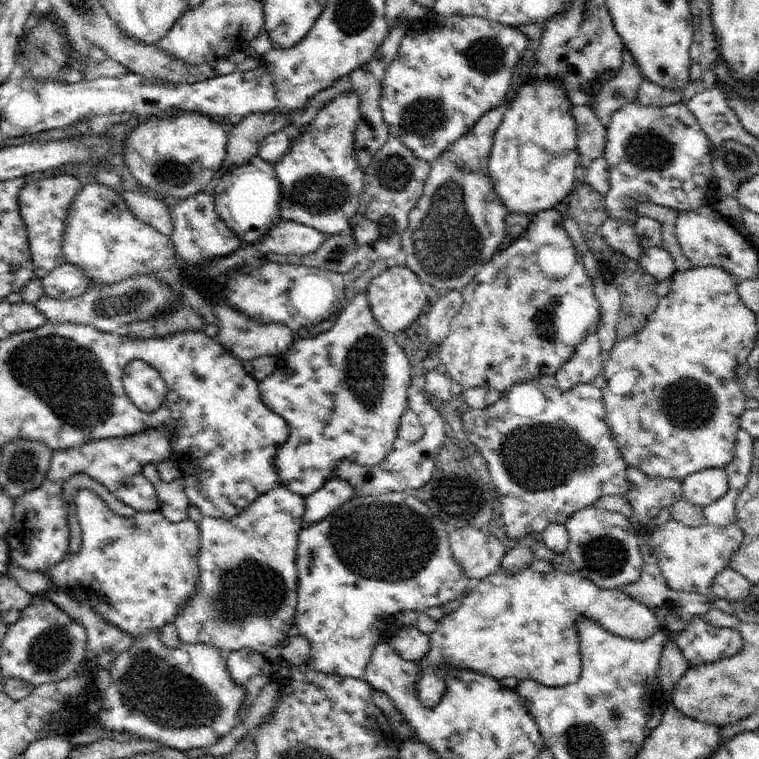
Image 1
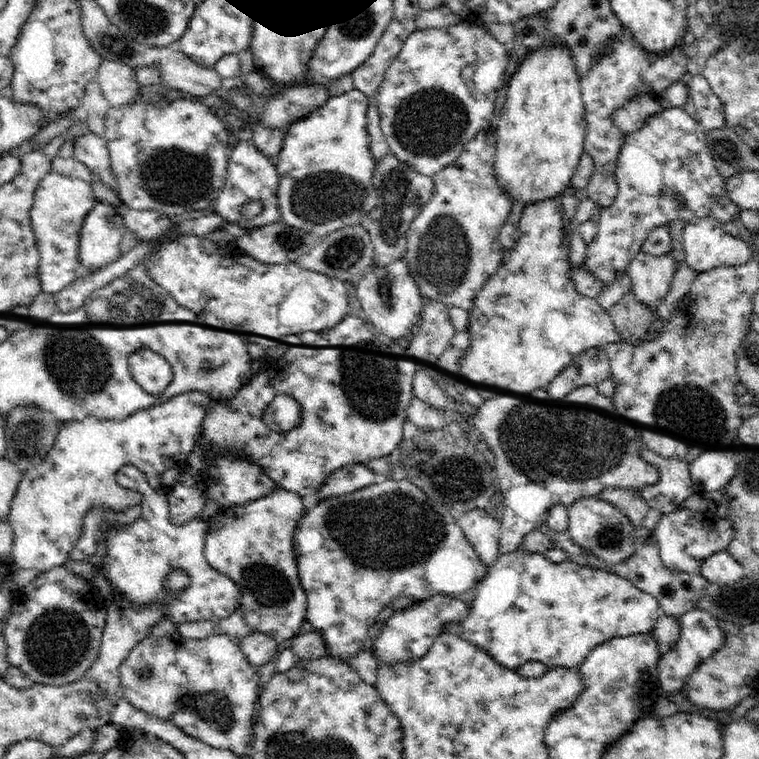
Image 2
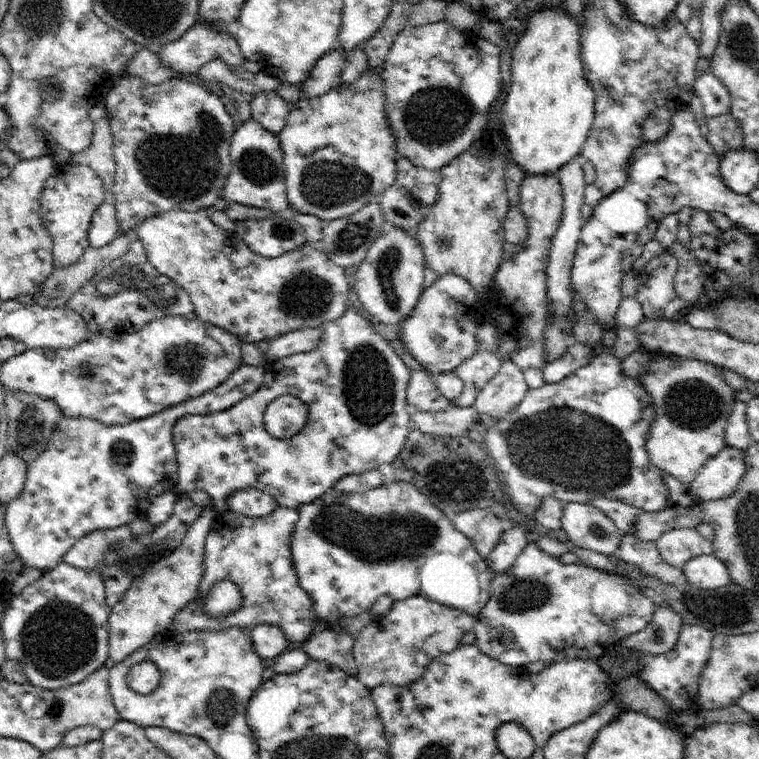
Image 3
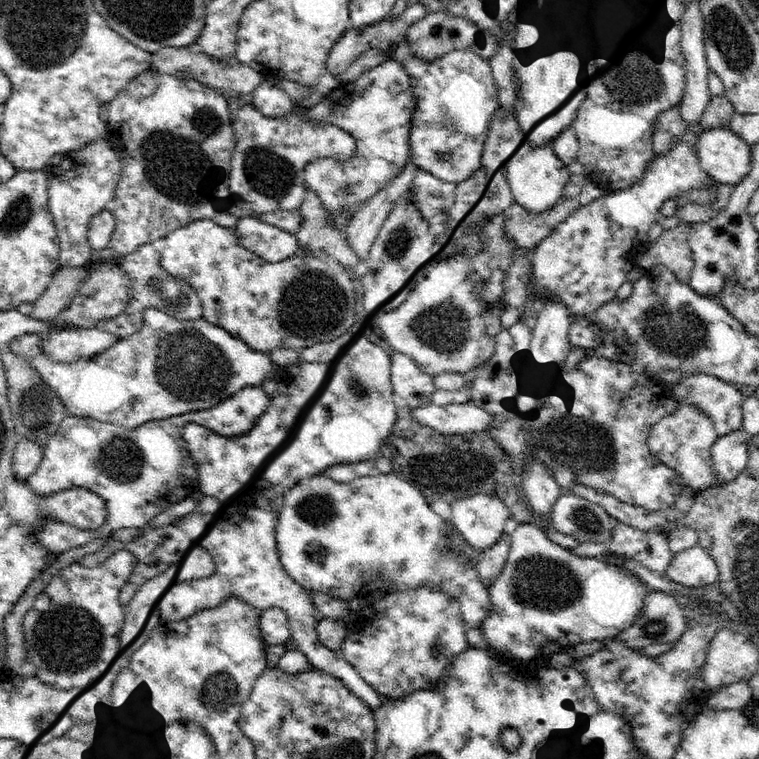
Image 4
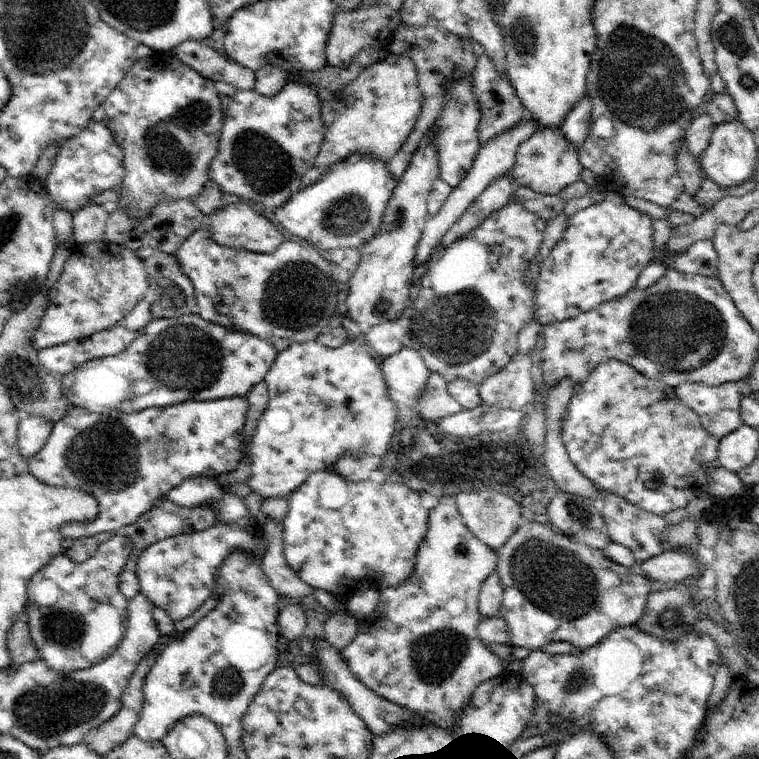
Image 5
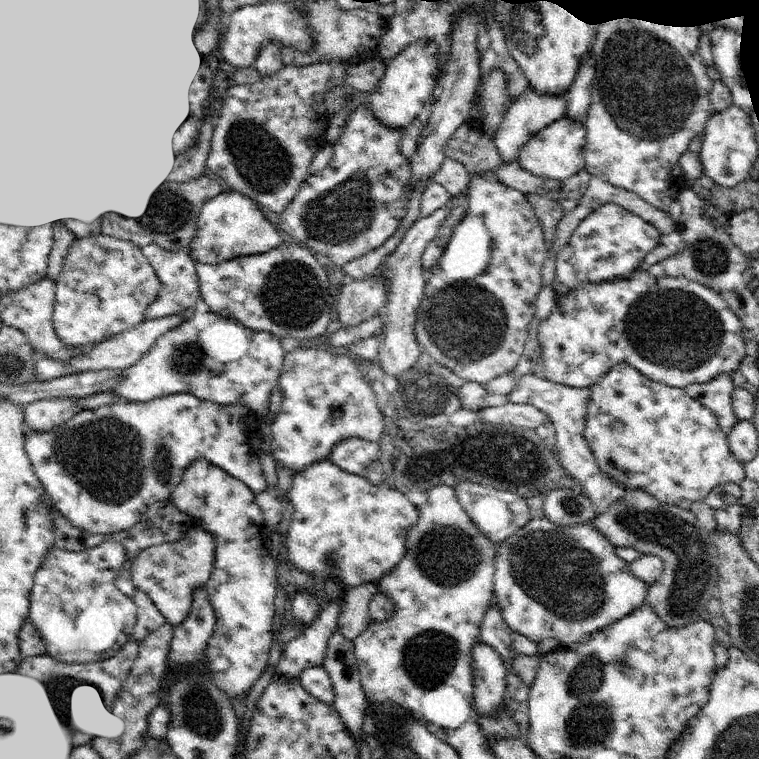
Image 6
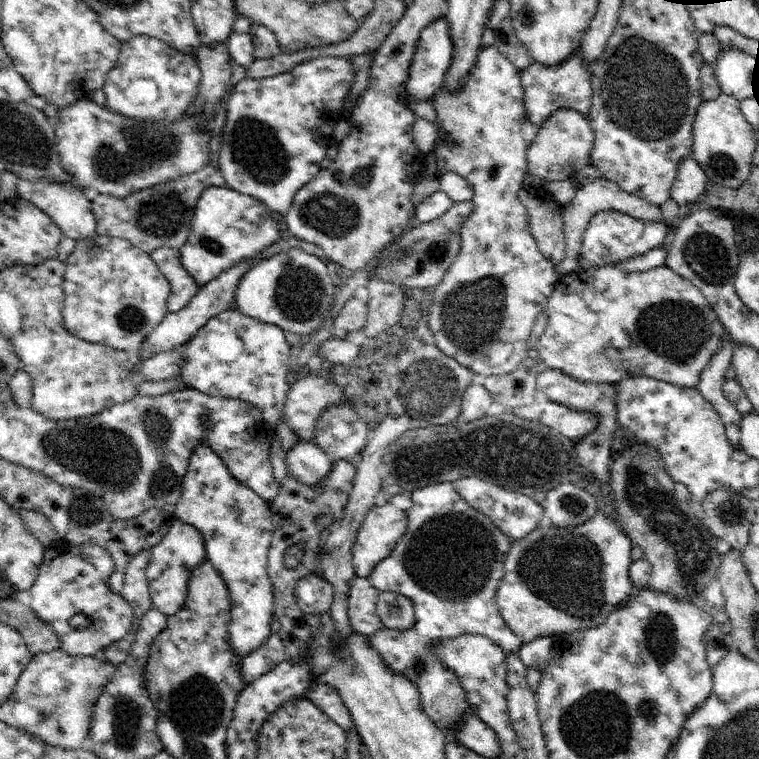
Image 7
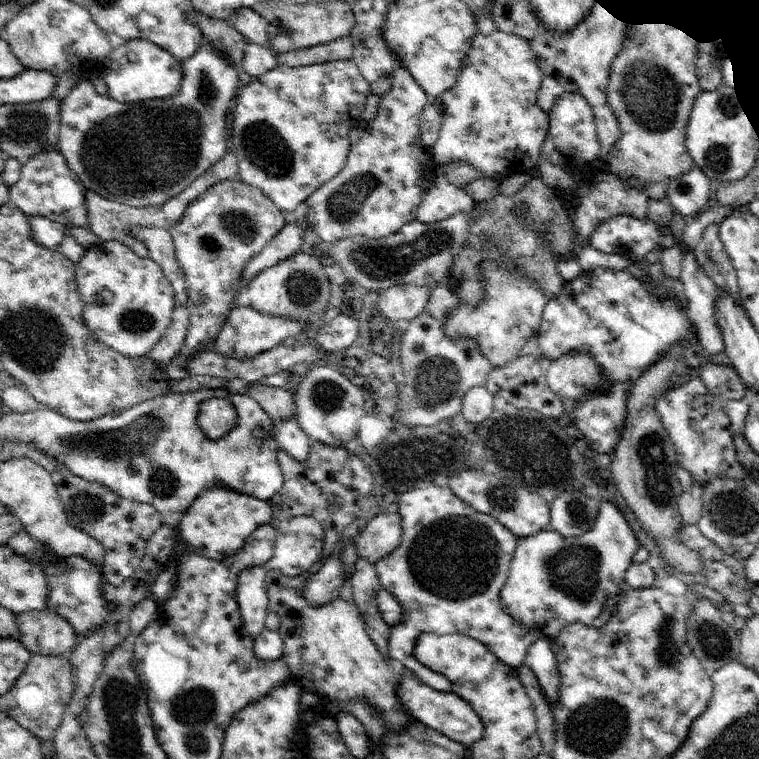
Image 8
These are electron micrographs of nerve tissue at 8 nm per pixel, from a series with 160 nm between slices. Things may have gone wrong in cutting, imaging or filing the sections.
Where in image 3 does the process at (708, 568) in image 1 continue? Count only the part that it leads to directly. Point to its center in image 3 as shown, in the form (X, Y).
(678, 546)

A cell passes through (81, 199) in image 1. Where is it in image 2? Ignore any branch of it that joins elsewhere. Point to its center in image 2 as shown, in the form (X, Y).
(100, 240)

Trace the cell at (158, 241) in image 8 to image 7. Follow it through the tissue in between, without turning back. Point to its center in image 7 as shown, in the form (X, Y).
(183, 289)

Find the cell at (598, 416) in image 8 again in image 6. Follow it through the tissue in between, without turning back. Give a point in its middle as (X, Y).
(528, 416)

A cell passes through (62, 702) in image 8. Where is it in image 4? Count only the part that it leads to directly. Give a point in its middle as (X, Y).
(0, 705)

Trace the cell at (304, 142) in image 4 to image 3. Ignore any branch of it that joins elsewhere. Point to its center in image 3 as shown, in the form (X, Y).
(257, 179)

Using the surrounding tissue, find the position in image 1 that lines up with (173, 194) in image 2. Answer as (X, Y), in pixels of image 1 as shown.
(174, 186)

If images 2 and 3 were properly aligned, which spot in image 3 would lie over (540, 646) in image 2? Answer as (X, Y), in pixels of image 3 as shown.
(539, 653)

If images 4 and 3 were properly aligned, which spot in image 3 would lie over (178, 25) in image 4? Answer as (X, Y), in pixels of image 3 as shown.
(174, 21)

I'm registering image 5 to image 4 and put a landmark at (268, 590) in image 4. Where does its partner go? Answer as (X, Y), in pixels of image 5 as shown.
(275, 596)

